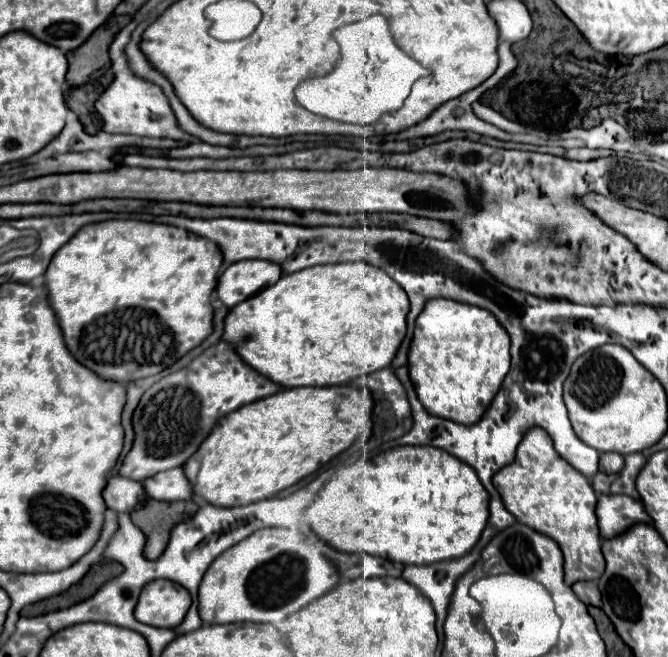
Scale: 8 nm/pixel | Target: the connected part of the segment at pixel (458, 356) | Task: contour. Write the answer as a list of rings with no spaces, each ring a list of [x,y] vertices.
[[[430,299],[416,319],[414,337],[408,349],[408,375],[414,383],[414,391],[420,403],[430,415],[450,419],[454,423],[472,425],[486,411],[486,405],[494,399],[504,375],[510,367],[510,339],[508,333],[494,321],[492,313],[474,305],[462,305],[450,299]]]

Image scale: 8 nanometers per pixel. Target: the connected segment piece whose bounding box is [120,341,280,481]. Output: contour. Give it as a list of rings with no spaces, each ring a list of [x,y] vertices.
[[[220,341],[208,347],[202,355],[190,361],[188,367],[162,377],[142,393],[132,415],[134,441],[122,461],[120,475],[142,481],[160,471],[182,467],[220,417],[276,391],[280,391],[280,387],[242,363],[228,343]]]

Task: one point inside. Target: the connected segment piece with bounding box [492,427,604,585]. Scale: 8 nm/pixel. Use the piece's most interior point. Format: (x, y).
(539, 488)

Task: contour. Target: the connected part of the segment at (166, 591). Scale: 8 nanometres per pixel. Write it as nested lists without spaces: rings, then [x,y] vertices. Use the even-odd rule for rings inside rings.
[[[156,579],[148,583],[134,609],[134,615],[140,623],[172,629],[182,623],[190,607],[190,593],[168,579]]]

